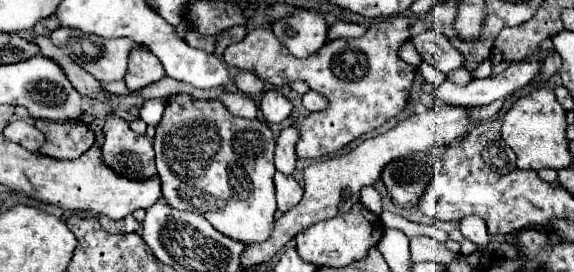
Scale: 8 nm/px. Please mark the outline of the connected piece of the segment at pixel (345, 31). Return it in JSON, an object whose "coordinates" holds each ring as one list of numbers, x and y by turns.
{"coordinates":[[336,22,336,24,328,30,328,40,354,38,354,36,362,36,364,32,366,32,366,26,352,24,352,22]]}

